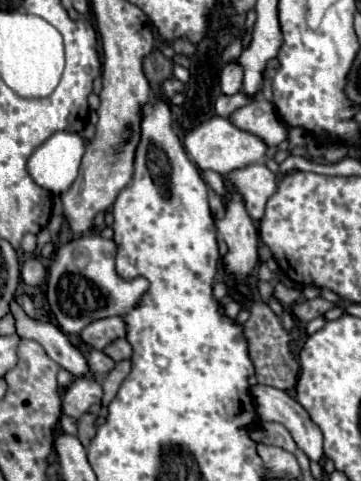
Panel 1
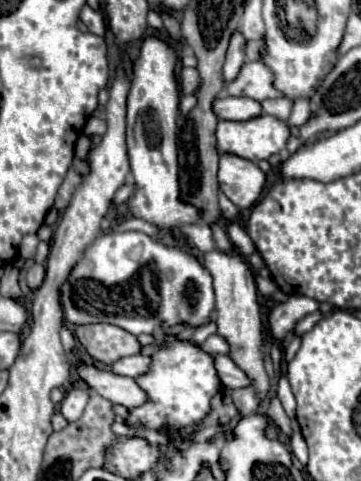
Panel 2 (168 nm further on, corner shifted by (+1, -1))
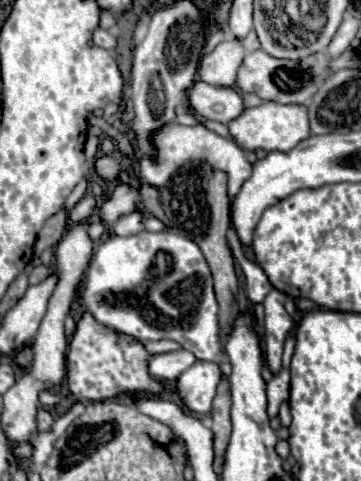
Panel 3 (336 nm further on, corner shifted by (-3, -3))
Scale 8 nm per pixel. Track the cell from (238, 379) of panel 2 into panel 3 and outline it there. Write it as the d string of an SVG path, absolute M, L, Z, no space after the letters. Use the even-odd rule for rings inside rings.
M142 230L134 236L110 236L94 254L88 272L80 286L80 304L100 322L118 332L130 334L142 342L146 340L174 340L184 350L190 350L198 360L216 362L224 360L218 328L218 302L214 298L212 274L202 256L202 250L192 240L174 232L148 232Z

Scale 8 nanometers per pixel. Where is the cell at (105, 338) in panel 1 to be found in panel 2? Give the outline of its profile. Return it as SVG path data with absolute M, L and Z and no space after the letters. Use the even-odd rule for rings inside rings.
M86 324L86 326L78 326L74 332L78 342L84 346L84 350L94 360L104 364L112 364L118 358L140 352L140 344L136 336L122 330L120 326Z

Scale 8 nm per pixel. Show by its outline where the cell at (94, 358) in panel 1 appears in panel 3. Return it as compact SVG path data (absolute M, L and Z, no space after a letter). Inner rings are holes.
M188 350L168 352L168 354L156 354L150 360L150 374L158 380L176 380L186 368L194 364L194 354Z

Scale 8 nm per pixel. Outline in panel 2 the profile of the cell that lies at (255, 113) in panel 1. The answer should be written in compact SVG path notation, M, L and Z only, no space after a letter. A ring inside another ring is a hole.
M226 96L226 98L218 98L214 102L214 114L222 120L234 120L234 122L240 122L240 120L252 120L252 118L258 118L264 114L262 110L262 104L252 100L252 98L232 98L232 96Z

